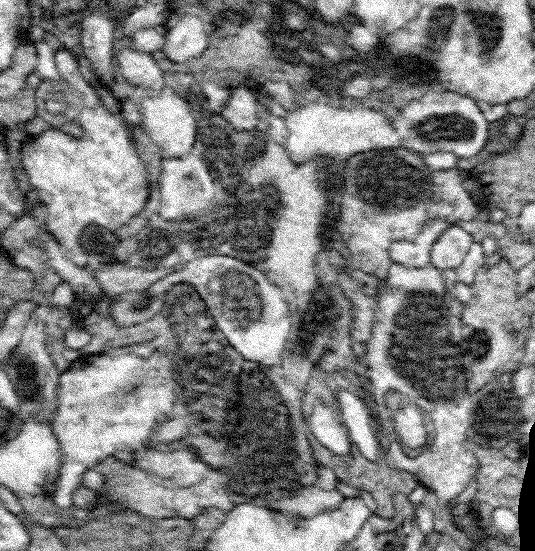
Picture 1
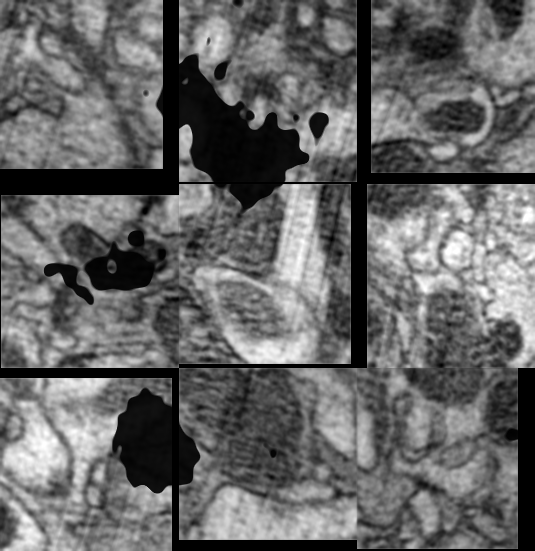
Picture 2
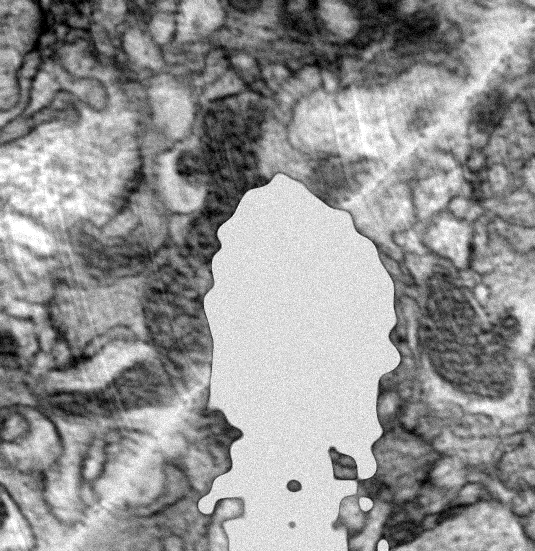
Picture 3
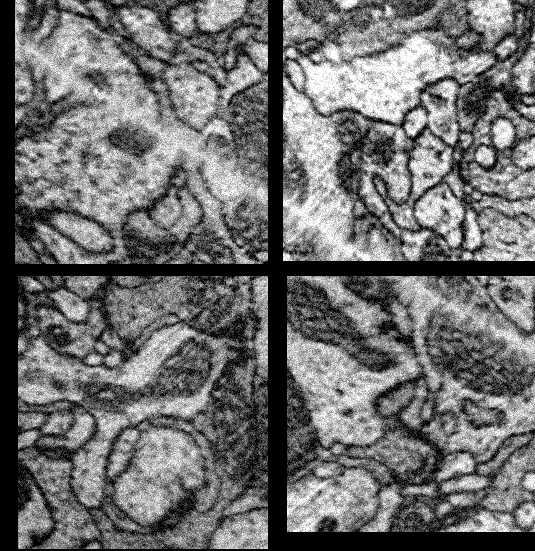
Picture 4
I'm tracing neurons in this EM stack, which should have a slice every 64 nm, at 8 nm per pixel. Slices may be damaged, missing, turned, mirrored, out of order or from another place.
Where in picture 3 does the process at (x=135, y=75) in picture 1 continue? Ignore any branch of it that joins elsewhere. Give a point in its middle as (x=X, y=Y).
(x=140, y=50)

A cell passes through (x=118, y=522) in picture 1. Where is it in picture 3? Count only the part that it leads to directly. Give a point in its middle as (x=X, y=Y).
(x=130, y=545)

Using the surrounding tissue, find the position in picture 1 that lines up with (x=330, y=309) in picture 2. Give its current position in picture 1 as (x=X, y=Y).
(x=311, y=296)

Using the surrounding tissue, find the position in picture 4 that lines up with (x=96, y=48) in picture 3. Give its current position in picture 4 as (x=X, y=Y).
(x=95, y=36)

